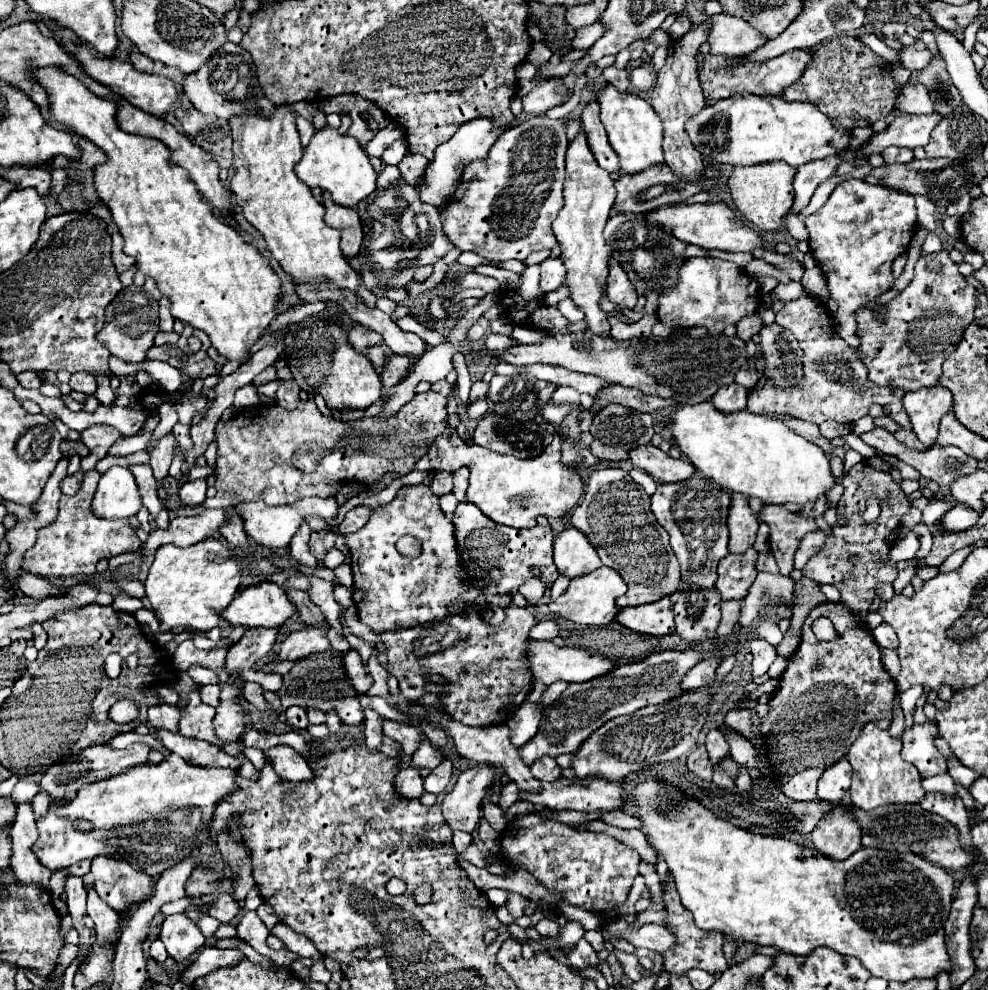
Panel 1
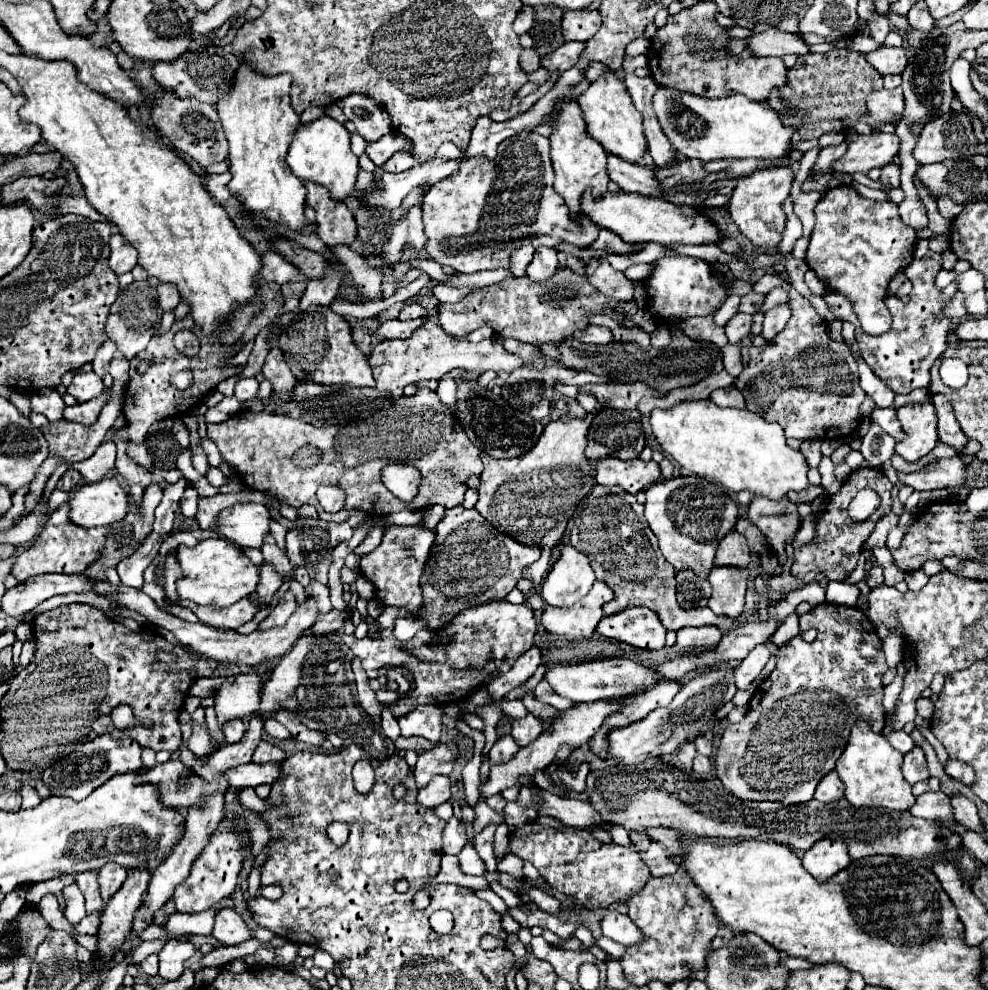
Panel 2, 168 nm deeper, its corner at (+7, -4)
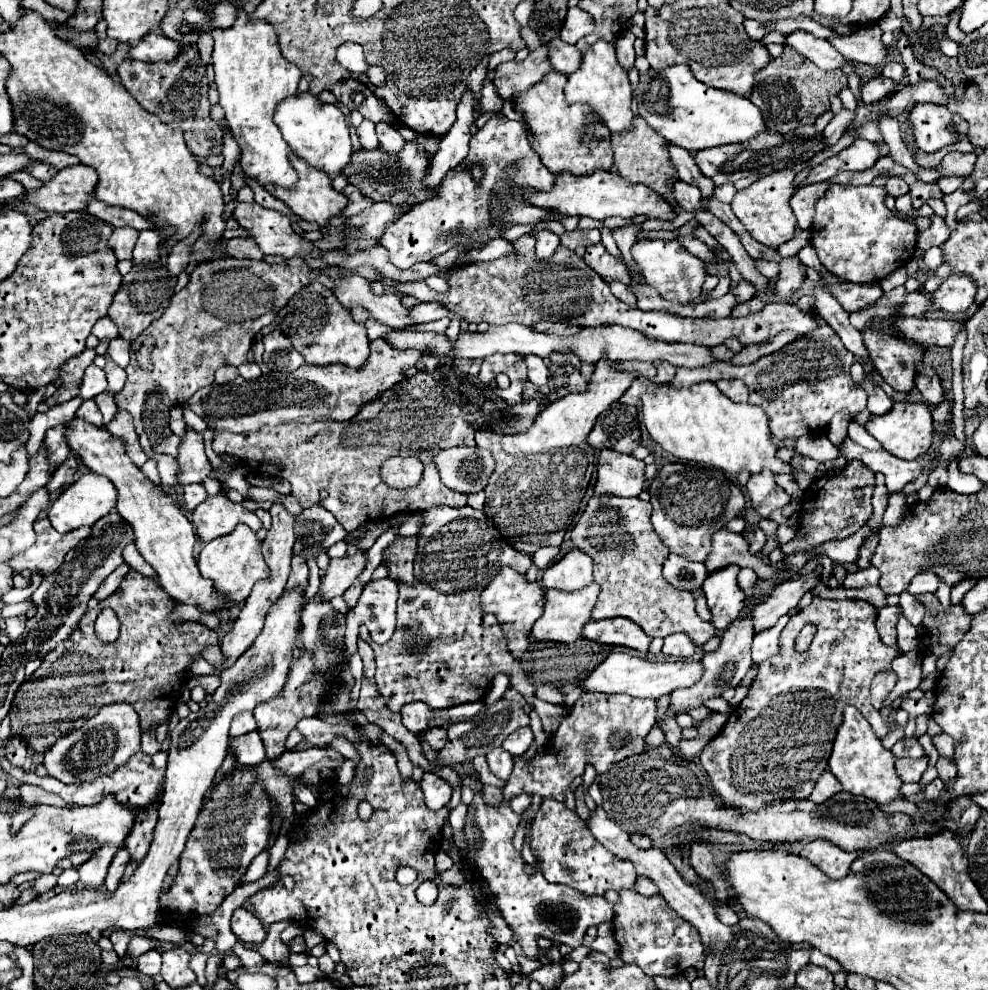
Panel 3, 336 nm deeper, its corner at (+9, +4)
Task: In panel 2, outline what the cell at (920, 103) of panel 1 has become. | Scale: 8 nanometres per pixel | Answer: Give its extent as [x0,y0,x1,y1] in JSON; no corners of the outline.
[866,87,904,123]

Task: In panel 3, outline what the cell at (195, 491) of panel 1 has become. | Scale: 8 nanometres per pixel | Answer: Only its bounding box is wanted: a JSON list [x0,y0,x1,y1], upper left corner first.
[184,485,206,511]

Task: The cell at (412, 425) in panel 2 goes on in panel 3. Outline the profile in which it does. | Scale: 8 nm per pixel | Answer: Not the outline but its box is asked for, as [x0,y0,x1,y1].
[214,371,476,531]

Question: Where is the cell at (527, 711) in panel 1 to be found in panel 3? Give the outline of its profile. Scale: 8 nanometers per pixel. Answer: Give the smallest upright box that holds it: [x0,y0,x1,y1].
[486,747,514,781]

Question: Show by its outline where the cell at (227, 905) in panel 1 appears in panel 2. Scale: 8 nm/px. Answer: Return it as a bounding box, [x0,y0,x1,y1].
[212,907,252,945]

